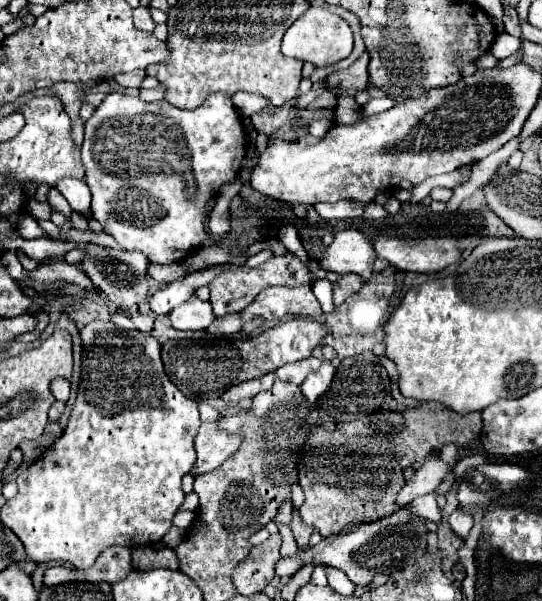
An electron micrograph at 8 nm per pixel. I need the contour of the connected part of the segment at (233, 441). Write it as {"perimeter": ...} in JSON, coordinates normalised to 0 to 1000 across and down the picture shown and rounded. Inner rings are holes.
{"perimeter":[[[406,697],[399,700],[376,700],[369,707],[369,717],[362,724],[362,770],[354,777],[354,790],[376,790],[395,784],[402,774],[410,774],[413,764],[421,764],[428,754],[435,754],[446,727],[439,720],[417,720],[406,714]]]}

